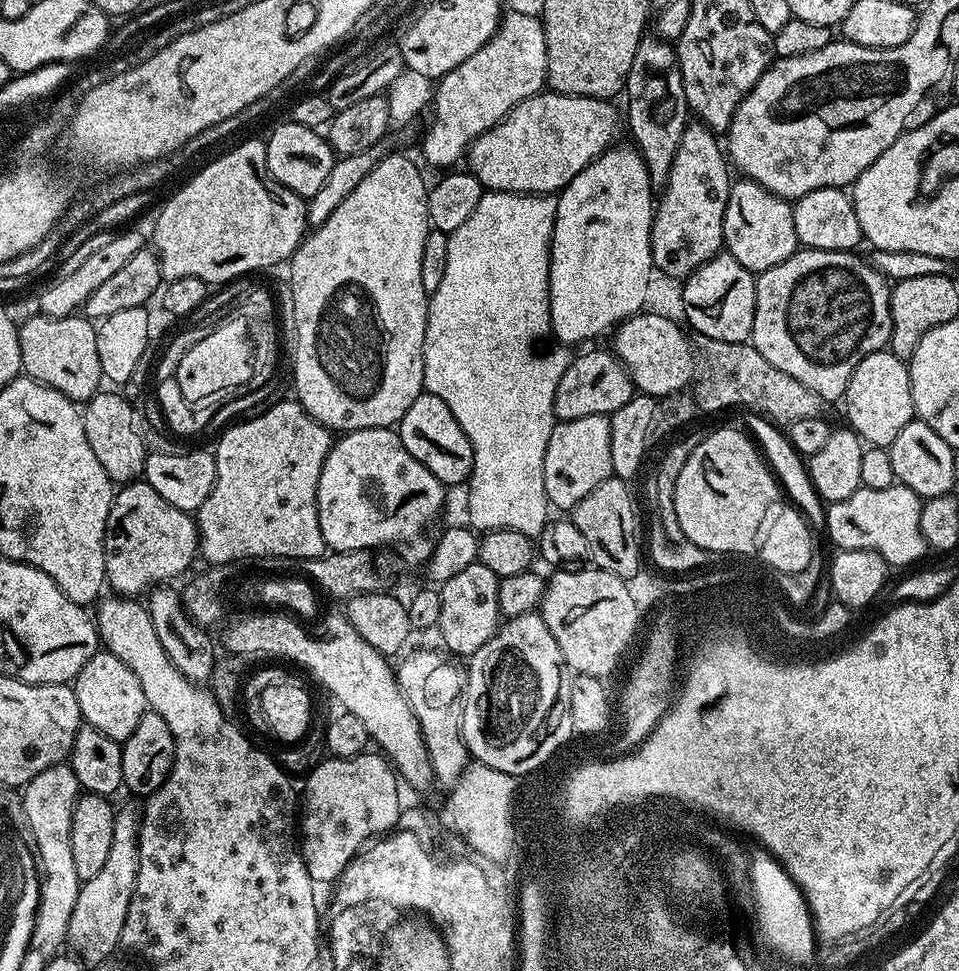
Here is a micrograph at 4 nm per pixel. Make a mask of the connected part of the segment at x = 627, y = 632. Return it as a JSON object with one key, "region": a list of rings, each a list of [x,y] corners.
{"region":[[[595,566],[587,567],[553,571],[556,573],[552,577],[547,577],[544,595],[540,597],[538,614],[546,622],[550,634],[554,634],[554,642],[558,642],[558,650],[562,650],[564,663],[573,673],[608,678],[608,675],[619,666],[624,651],[631,646],[632,639],[640,628],[642,611],[638,606],[634,606],[625,577],[615,576]]]}

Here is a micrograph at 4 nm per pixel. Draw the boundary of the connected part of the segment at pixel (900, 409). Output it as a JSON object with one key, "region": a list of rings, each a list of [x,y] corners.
{"region":[[[890,350],[862,358],[854,374],[850,374],[842,403],[848,411],[847,423],[865,445],[888,448],[894,438],[898,438],[902,426],[906,426],[916,416],[907,363]]]}

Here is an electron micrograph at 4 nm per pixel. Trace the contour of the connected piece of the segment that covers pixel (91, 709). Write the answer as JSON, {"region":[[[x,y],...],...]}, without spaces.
{"region":[[[106,650],[97,651],[96,655],[82,666],[74,681],[78,706],[84,724],[93,724],[102,734],[123,742],[134,734],[134,726],[146,710],[142,686],[134,678],[134,670],[126,666],[114,654]]]}

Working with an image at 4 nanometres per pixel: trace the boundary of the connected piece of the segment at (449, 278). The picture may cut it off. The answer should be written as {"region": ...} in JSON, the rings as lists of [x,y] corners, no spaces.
{"region":[[[485,191],[482,202],[478,202],[478,207],[474,209],[474,214],[470,214],[470,218],[466,218],[466,222],[462,222],[458,230],[448,233],[446,274],[442,277],[438,290],[431,292],[428,301],[428,325],[424,343],[424,387],[430,394],[442,398],[446,406],[450,406],[450,414],[458,418],[458,426],[462,426],[466,438],[470,438],[470,446],[474,450],[474,466],[472,475],[466,484],[469,520],[467,523],[480,534],[494,530],[518,530],[522,534],[536,538],[539,537],[544,525],[550,519],[550,505],[544,485],[544,459],[546,458],[546,446],[550,442],[550,434],[558,420],[554,408],[555,391],[574,357],[569,345],[562,344],[556,339],[550,322],[548,259],[552,249],[552,231],[556,221],[556,202],[557,197],[552,194]]]}

